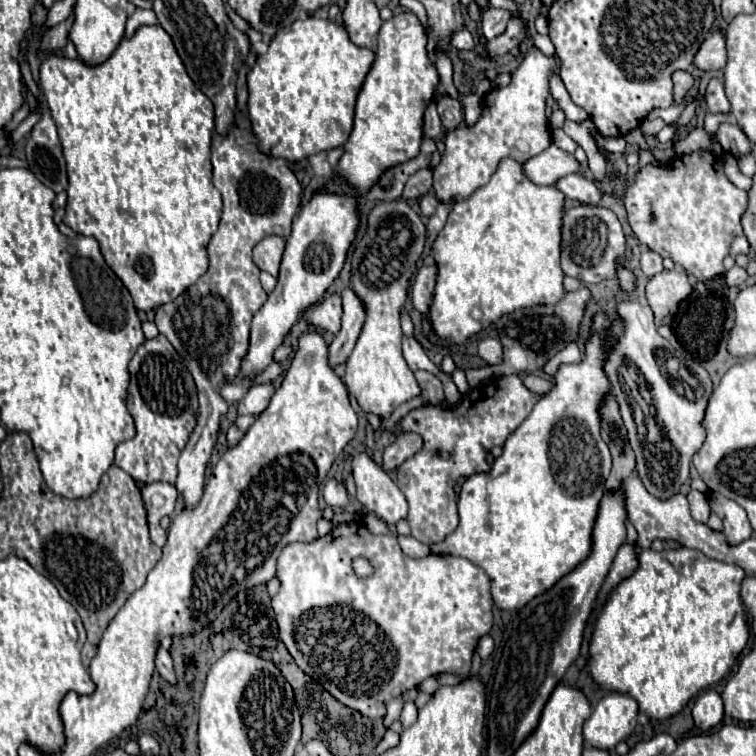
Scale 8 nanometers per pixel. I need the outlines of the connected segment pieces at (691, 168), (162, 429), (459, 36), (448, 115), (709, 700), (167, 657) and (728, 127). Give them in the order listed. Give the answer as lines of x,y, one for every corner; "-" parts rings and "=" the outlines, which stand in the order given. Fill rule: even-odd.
697,150
693,154
677,156
675,160
657,166
647,164
639,170
637,180
625,192
625,208
629,214
629,224
641,244
649,246
653,252
661,254
663,258
671,258
689,278
695,280
711,280
725,272
723,260
729,254
731,242
735,236
743,234
741,228
741,214
747,206
747,192
739,190
731,184
725,176
723,160
717,158
711,150
=
159,334
145,340
129,362
129,396
127,408
135,420
135,436
115,450
115,464
129,472
133,480
153,484
177,480
177,460
189,440
197,418
197,390
191,372
171,342
=
459,30
459,32
455,32
451,44
453,44
455,48
459,48
459,50
473,50
473,48
475,48
475,42
473,42
473,36
469,34
469,30
=
443,98
443,100
437,104
437,108
439,108
439,116
441,116
441,120
443,120
443,126
445,126
447,130
453,130
453,128
457,128
459,124
463,124
463,108
461,108
461,104
459,104
457,100
453,100
453,98
=
707,690
701,694
693,706
695,726
703,732
709,732
723,720
723,702
715,690
=
159,648
157,658
155,658
155,668
161,674
163,680
167,680
171,686
177,686
177,678
175,678
175,670
173,670
173,660
171,654
165,648
=
723,122
719,126
717,140
723,146
723,150
733,156
743,156
743,154
751,152
751,144
749,144
745,132
741,132
741,128
733,122

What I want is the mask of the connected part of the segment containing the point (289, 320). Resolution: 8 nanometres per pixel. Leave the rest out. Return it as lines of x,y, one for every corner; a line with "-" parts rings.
317,192
307,206
303,206
293,220
293,232
287,240
285,254
275,290
269,294
263,308
255,314
251,324
251,344
243,360
241,372
253,376
265,370
273,362
273,350
283,342
293,324
309,308
321,302
325,290
333,284
343,268
347,248
357,228
357,206
353,198
341,198
337,194

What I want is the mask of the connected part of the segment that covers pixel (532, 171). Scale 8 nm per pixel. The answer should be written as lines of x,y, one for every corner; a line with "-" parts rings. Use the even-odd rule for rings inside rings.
551,144
541,156
533,156
533,160
527,160
523,164
523,172
539,186
551,186
561,176
567,176
571,172
581,172
581,164
575,160
573,154
563,152
555,144

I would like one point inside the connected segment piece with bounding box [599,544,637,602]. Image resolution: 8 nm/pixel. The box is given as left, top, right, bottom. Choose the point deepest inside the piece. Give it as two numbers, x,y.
624,562

